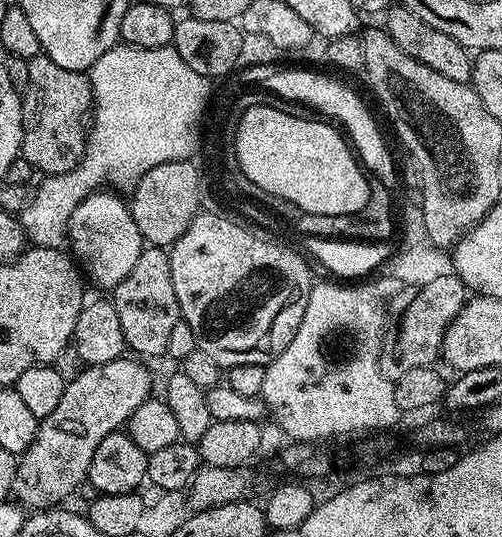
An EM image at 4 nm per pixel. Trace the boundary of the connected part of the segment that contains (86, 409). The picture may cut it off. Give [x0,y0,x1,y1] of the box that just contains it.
[16,356,151,512]

